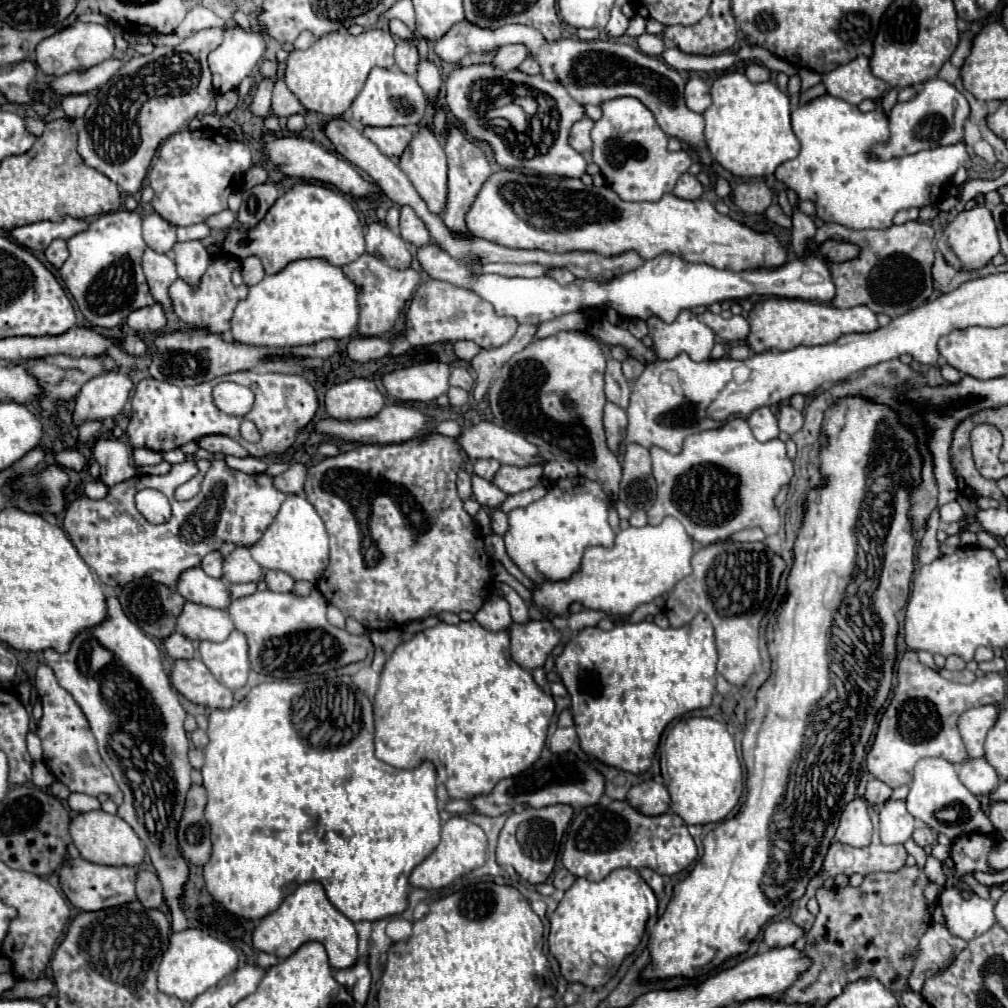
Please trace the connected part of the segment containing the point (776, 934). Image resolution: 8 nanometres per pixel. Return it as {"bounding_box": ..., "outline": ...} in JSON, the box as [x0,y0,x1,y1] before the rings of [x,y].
{"bounding_box":[764,920,806,948],"outline":[[[782,920],[782,922],[770,922],[764,930],[764,944],[770,948],[778,948],[778,946],[792,946],[800,936],[804,936],[806,932],[802,928],[798,928],[794,922],[790,920]]]}

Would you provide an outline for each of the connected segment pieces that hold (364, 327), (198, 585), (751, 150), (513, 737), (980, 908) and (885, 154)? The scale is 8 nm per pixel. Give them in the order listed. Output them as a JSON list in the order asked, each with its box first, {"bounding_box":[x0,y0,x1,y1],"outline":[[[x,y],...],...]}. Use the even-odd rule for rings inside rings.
[{"bounding_box":[342,254,420,336],"outline":[[[362,254],[358,260],[342,266],[342,272],[358,288],[358,314],[360,314],[356,328],[358,336],[386,334],[396,324],[404,308],[410,304],[414,290],[420,284],[420,274],[414,268],[406,268],[406,270],[390,268],[372,254]]]},{"bounding_box":[176,566,232,608],"outline":[[[200,566],[188,568],[180,574],[176,592],[180,592],[180,596],[184,596],[188,602],[204,604],[210,608],[228,608],[232,600],[228,584],[220,578],[208,576]]]},{"bounding_box":[704,72,800,178],"outline":[[[730,72],[712,84],[712,106],[704,112],[706,144],[712,158],[738,178],[770,178],[774,170],[800,152],[790,126],[790,100],[774,84],[752,84],[744,74]]]},{"bounding_box":[374,620,554,798],"outline":[[[468,620],[468,622],[458,622],[458,624],[446,624],[446,622],[438,622],[432,628],[424,628],[420,630],[416,636],[412,636],[406,642],[400,642],[394,652],[390,654],[390,658],[386,660],[382,672],[380,672],[380,684],[378,684],[378,692],[374,698],[374,722],[376,722],[376,758],[394,766],[394,768],[414,768],[418,766],[422,760],[430,760],[436,770],[438,770],[438,778],[440,782],[446,786],[450,798],[476,798],[482,794],[490,794],[494,790],[494,786],[508,778],[508,776],[516,776],[520,772],[524,772],[524,768],[530,768],[538,758],[540,752],[546,744],[546,734],[548,734],[548,726],[554,714],[554,700],[550,694],[546,694],[532,678],[532,672],[518,666],[512,658],[510,658],[510,634],[506,630],[500,632],[490,632],[486,628],[482,628],[476,620]]]},{"bounding_box":[938,886,996,940],"outline":[[[946,886],[938,904],[944,912],[944,926],[962,940],[972,940],[996,924],[994,904],[978,898],[974,892],[968,892],[968,898],[964,898],[958,886]]]},{"bounding_box":[878,78,970,160],"outline":[[[932,78],[924,84],[916,98],[908,102],[898,102],[890,112],[890,140],[880,146],[878,160],[890,160],[896,156],[906,156],[920,152],[924,148],[950,146],[962,140],[962,128],[970,114],[968,100],[946,80]]]}]

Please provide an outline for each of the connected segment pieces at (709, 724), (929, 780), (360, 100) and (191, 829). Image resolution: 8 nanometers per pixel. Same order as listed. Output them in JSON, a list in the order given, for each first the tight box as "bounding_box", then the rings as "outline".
[{"bounding_box":[659,718,744,824],"outline":[[[686,718],[680,720],[668,732],[666,741],[659,748],[660,769],[664,785],[670,792],[670,808],[676,812],[686,824],[710,824],[720,822],[728,816],[728,812],[738,804],[744,784],[742,784],[742,768],[736,756],[734,738],[726,730],[722,722],[712,718]]]},{"bounding_box":[906,758,992,842],"outline":[[[924,758],[914,768],[914,780],[910,784],[910,794],[906,798],[908,812],[928,824],[934,832],[946,834],[952,842],[968,832],[990,834],[992,822],[980,806],[980,800],[960,782],[952,762],[944,758]]]},{"bounding_box":[352,68,426,126],"outline":[[[372,68],[362,92],[352,102],[352,118],[362,126],[416,126],[426,112],[426,94],[414,76],[392,68]]]},{"bounding_box":[178,786,210,866],"outline":[[[192,786],[186,796],[184,816],[178,824],[178,844],[184,858],[192,864],[204,866],[210,860],[210,826],[204,818],[206,788]]]}]

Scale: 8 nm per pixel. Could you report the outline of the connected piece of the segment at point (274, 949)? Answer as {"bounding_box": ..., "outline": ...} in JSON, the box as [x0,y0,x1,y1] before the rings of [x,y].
{"bounding_box":[252,882,358,970],"outline":[[[320,882],[300,884],[292,894],[288,894],[282,900],[282,904],[274,912],[270,912],[258,922],[252,934],[254,948],[274,954],[278,958],[288,958],[304,942],[310,942],[310,940],[320,940],[324,944],[330,964],[336,970],[350,968],[358,960],[358,936],[356,936],[354,922],[348,920],[340,910],[336,910],[330,904]]]}

